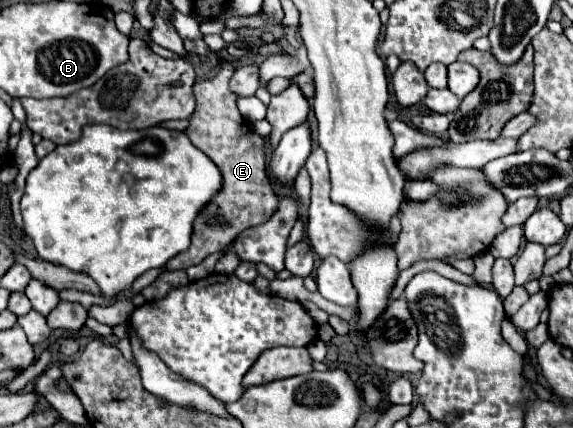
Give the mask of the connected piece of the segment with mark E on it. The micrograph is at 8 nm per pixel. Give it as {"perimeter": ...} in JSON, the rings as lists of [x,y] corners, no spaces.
{"perimeter":[[[204,35],[202,39],[210,47],[210,51],[214,51],[220,57],[222,69],[214,79],[194,85],[196,109],[194,109],[194,113],[190,117],[190,125],[184,133],[220,169],[222,189],[212,197],[210,203],[206,203],[206,207],[202,207],[202,213],[198,213],[198,217],[194,221],[190,249],[186,249],[186,251],[178,253],[174,259],[170,259],[166,263],[166,271],[188,269],[192,265],[202,263],[208,255],[228,249],[242,231],[262,225],[278,209],[278,197],[266,175],[266,141],[258,133],[254,133],[250,123],[240,115],[240,111],[236,107],[238,97],[234,93],[230,93],[230,89],[228,89],[228,81],[234,73],[234,67],[220,53],[220,49],[224,47],[224,41],[220,35]]]}

